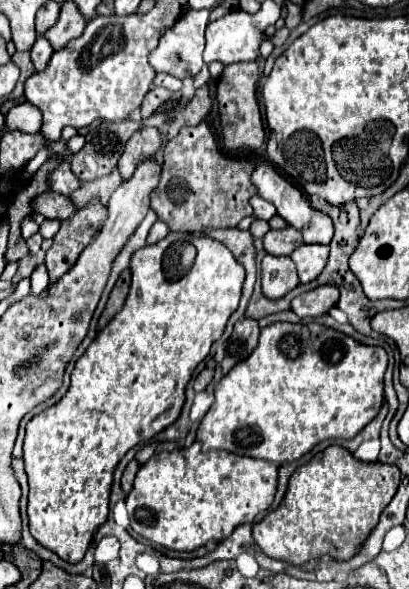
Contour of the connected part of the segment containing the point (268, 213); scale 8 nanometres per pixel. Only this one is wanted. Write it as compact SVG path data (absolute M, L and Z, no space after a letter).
M253 196L251 198L251 206L253 206L253 216L261 218L261 220L271 220L277 214L275 206L271 202L263 200L261 196Z

